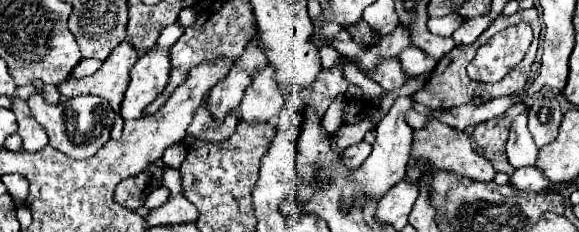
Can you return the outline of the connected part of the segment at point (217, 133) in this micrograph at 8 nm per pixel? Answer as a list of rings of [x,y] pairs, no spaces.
[[[206,103],[196,111],[194,123],[188,127],[188,135],[196,137],[196,139],[208,139],[208,141],[224,141],[232,135],[232,131],[236,129],[236,115],[230,113],[222,125],[216,125],[212,121],[212,117],[208,115]]]

